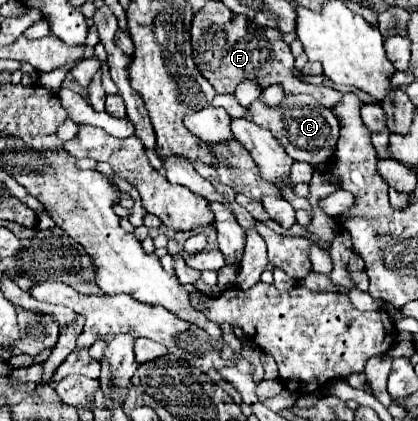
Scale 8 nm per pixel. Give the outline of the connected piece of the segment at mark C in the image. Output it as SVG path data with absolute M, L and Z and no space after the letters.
M298 94L298 96L284 96L284 100L276 108L268 108L260 100L256 100L248 106L246 118L262 128L268 128L272 136L280 144L284 144L284 150L288 152L288 156L292 156L292 160L308 162L314 164L314 168L318 168L328 158L332 158L338 140L338 120L326 112L328 108L316 104L312 96Z

